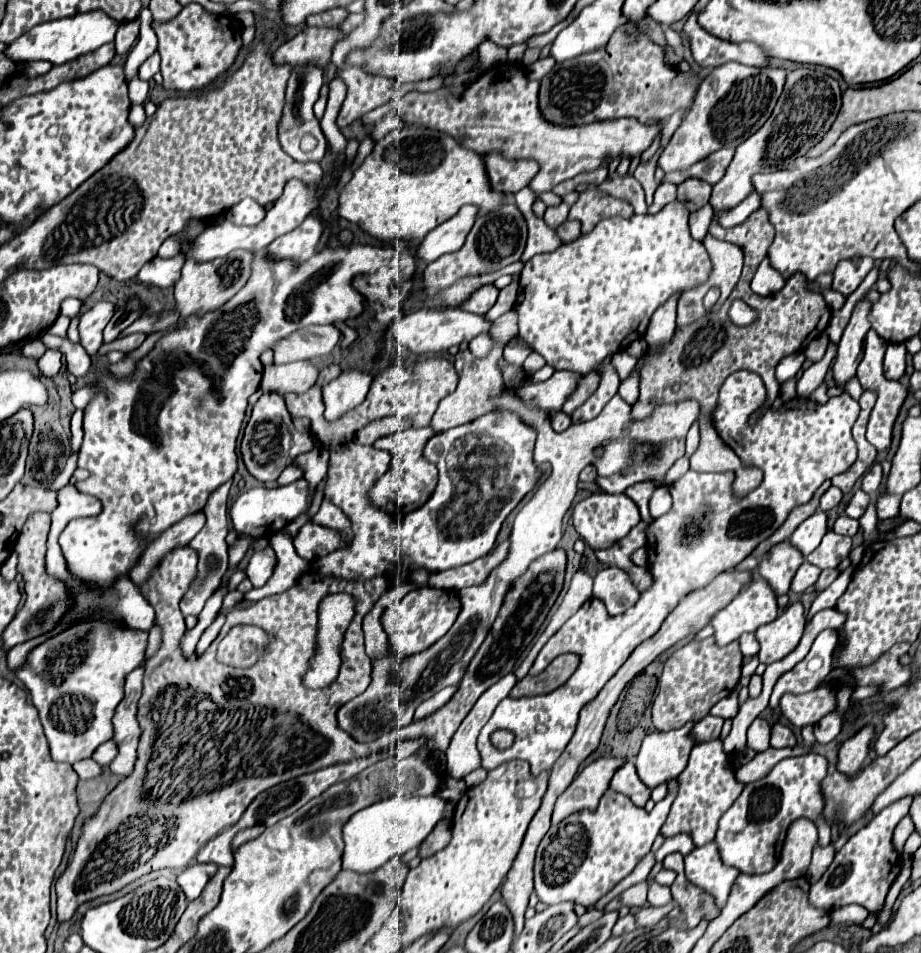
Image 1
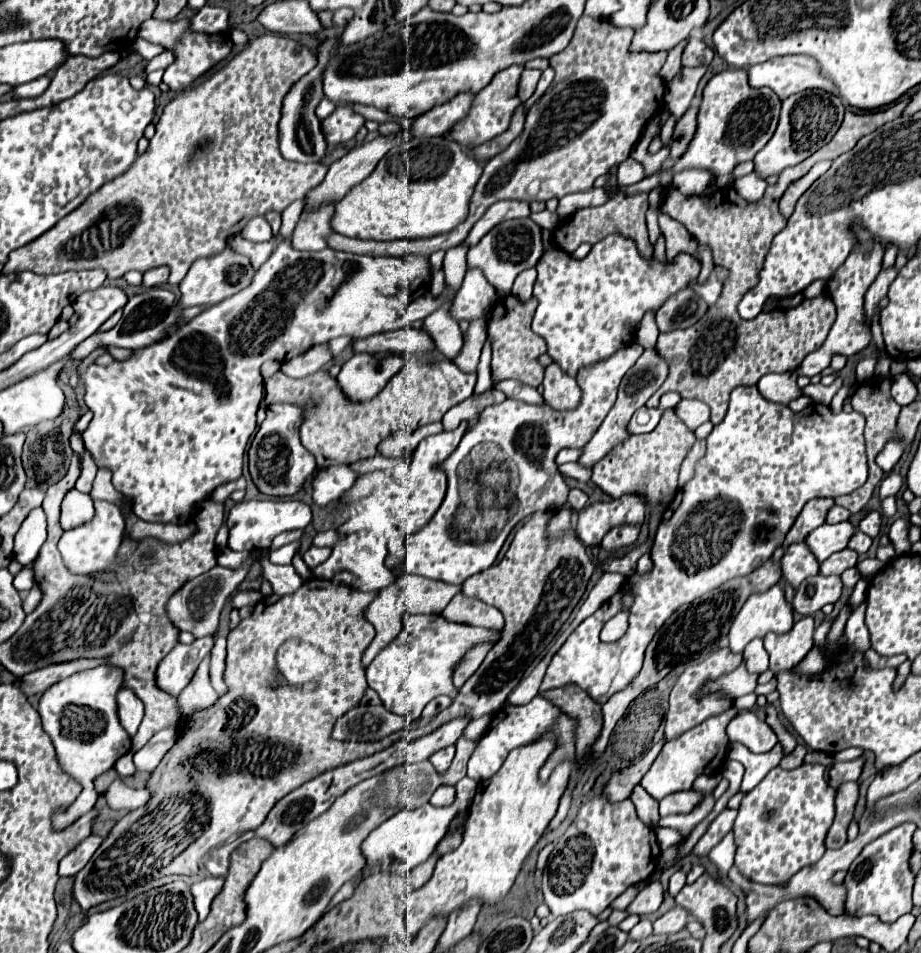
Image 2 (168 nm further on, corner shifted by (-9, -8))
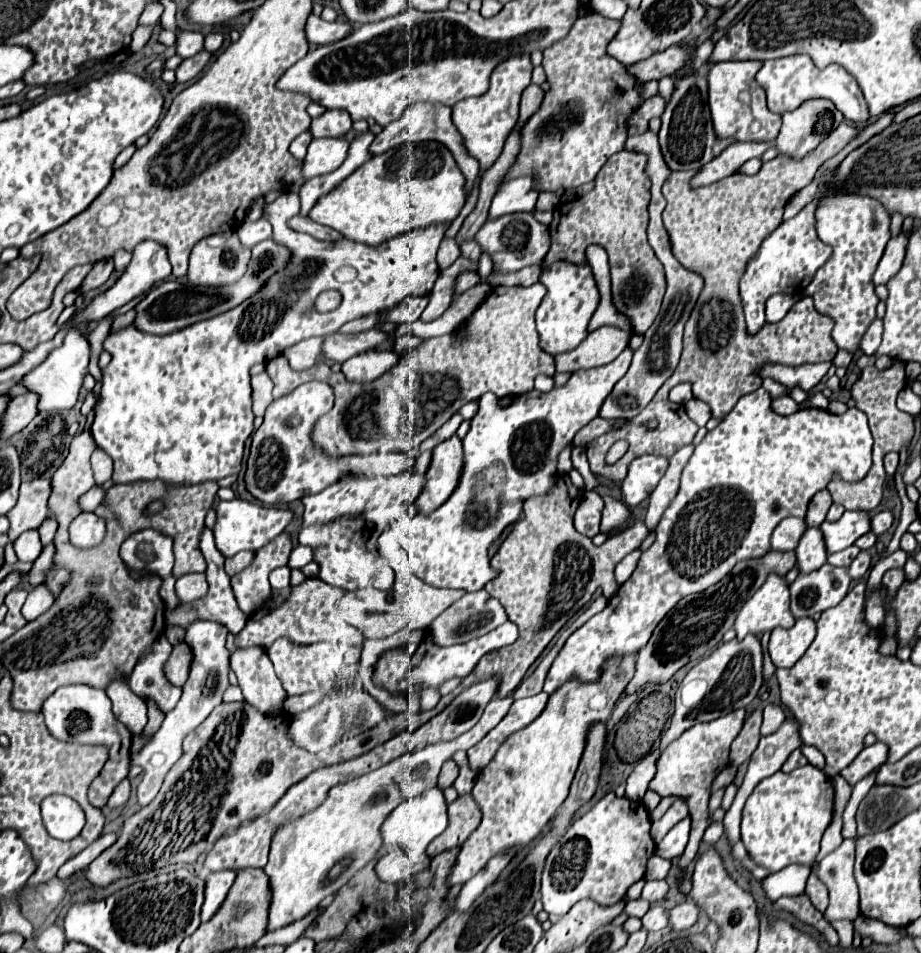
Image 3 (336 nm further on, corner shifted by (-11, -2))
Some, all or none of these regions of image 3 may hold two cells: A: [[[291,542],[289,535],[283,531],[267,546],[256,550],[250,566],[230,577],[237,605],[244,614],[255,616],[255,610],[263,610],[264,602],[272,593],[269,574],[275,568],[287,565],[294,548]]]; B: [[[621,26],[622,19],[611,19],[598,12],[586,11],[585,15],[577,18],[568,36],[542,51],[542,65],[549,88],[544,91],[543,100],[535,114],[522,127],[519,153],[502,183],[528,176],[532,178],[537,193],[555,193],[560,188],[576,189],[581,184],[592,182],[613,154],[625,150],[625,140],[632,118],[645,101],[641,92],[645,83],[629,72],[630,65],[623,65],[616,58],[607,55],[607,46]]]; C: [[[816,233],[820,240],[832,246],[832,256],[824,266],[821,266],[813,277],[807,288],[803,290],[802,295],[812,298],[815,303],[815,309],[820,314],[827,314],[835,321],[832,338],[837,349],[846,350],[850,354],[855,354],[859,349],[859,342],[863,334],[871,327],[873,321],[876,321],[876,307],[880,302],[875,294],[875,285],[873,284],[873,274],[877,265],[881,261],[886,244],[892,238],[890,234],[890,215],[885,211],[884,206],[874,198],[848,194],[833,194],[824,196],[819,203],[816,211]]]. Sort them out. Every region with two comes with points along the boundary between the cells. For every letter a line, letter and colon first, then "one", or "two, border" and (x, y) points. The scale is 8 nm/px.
A: one
B: one
C: one

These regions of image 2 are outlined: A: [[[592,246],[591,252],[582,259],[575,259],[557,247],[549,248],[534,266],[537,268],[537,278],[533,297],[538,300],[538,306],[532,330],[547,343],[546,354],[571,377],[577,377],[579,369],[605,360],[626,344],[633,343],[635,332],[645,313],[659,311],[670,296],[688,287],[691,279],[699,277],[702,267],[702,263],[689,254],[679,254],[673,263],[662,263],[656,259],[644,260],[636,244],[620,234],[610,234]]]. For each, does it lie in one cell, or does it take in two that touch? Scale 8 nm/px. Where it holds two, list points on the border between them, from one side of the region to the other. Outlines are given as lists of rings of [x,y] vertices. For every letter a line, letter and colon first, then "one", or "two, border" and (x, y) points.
A: one

